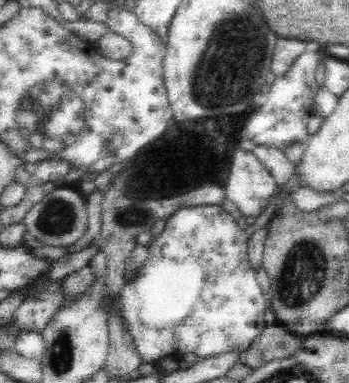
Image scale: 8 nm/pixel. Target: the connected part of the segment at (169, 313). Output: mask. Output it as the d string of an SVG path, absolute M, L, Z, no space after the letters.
M221 204L190 206L178 209L167 219L164 231L160 235L153 237L152 241L148 243L148 258L144 261L141 270L135 273L135 278L125 283L125 287L123 287L116 301L111 304L107 300L107 296L104 295L104 301L102 302L102 305L104 305L103 312L107 313L107 317L111 312L117 312L121 316L123 324L127 326L129 334L133 337L133 344L135 344L139 358L143 363L153 364L167 355L178 358L184 353L195 353L199 359L207 359L208 357L215 357L219 353L233 351L233 349L238 349L242 352L261 335L261 331L267 326L263 317L265 310L269 309L269 307L266 295L263 294L261 287L258 285L256 270L249 263L247 251L249 237L247 237L244 230Z

